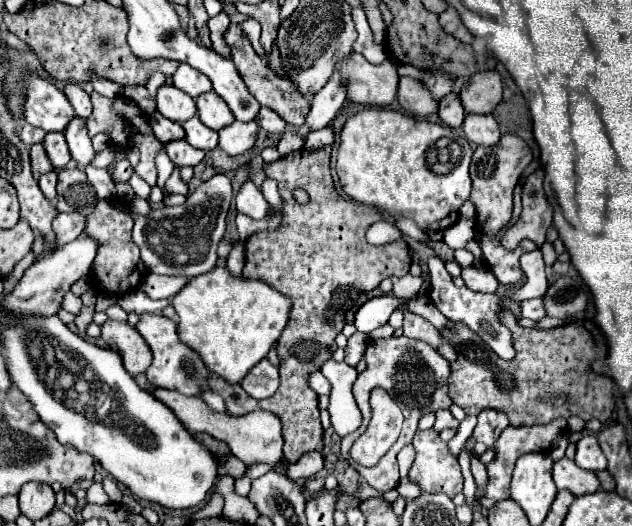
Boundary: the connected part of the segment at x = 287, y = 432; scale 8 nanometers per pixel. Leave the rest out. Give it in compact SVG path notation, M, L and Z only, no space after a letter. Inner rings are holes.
M326 146L326 148L322 148L322 150L318 150L318 152L308 152L308 150L300 150L300 152L294 152L294 154L290 154L290 156L284 156L284 158L278 158L276 162L270 162L270 164L264 164L264 172L266 172L266 176L270 176L270 178L276 178L278 180L278 192L280 192L280 198L286 198L288 194L292 194L294 196L294 190L296 188L302 188L302 190L306 190L306 194L308 194L308 204L304 204L304 206L300 206L298 202L296 204L290 204L290 202L286 202L284 204L284 200L282 200L282 222L280 222L280 226L276 228L276 230L264 230L264 232L254 232L248 240L246 240L246 266L244 266L244 270L242 270L242 276L246 276L246 278L252 278L252 280L264 280L264 282L268 282L272 288L276 288L278 292L282 292L282 294L286 294L286 296L290 296L292 298L292 302L294 302L294 306L292 306L292 312L290 312L290 320L288 320L288 326L284 328L284 332L282 332L282 336L278 338L278 342L276 342L276 350L278 350L278 356L280 356L280 392L276 392L274 396L270 396L270 398L266 398L266 400L254 400L252 396L248 396L244 390L242 390L242 386L240 384L228 384L226 380L220 380L220 376L212 376L210 378L210 390L212 392L218 392L224 400L226 400L226 406L228 406L228 412L230 414L234 414L234 416L238 416L238 414L248 414L248 412L252 412L252 410L258 410L258 408L262 408L262 410L268 410L268 412L274 412L278 418L280 418L280 422L282 422L282 436L284 436L284 458L288 460L288 462L296 462L302 454L306 454L306 452L312 452L312 450L318 450L318 452L322 452L324 450L324 428L322 428L322 424L320 424L320 418L318 418L318 396L316 396L316 392L310 388L310 384L308 384L308 378L310 378L310 374L312 372L316 372L316 370L320 370L322 368L322 364L326 362L326 360L330 360L332 358L332 354L336 352L336 336L342 332L342 328L344 328L344 324L346 324L346 320L344 320L344 316L346 316L346 312L352 308L352 298L356 298L358 294L362 294L362 292L370 292L370 290L374 290L384 278L390 278L390 276L396 276L396 274L400 274L400 264L410 264L410 250L408 250L408 244L404 242L404 240L396 240L396 242L390 242L390 244L384 244L384 246L372 246L372 244L368 244L366 242L366 230L374 224L374 222L378 222L378 220L384 220L384 214L380 212L380 210L376 210L376 208L372 208L372 206L364 206L364 204L356 204L356 202L350 202L350 200L346 200L346 198L342 198L338 192L336 192L336 188L334 188L334 182L332 182L332 176L330 176L330 166L328 166L328 162L330 162L330 146ZM306 362L306 374L308 374L308 378L306 378L306 382L302 382L302 386L300 386L300 366L298 364L304 364Z

